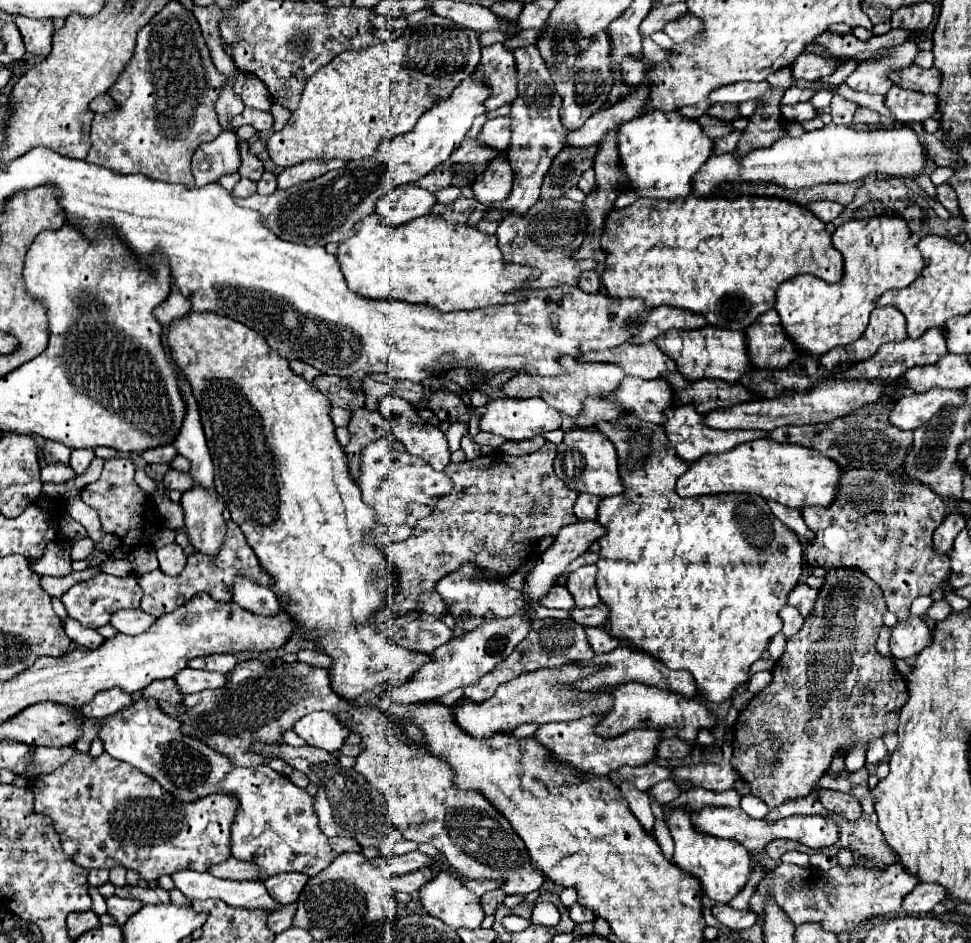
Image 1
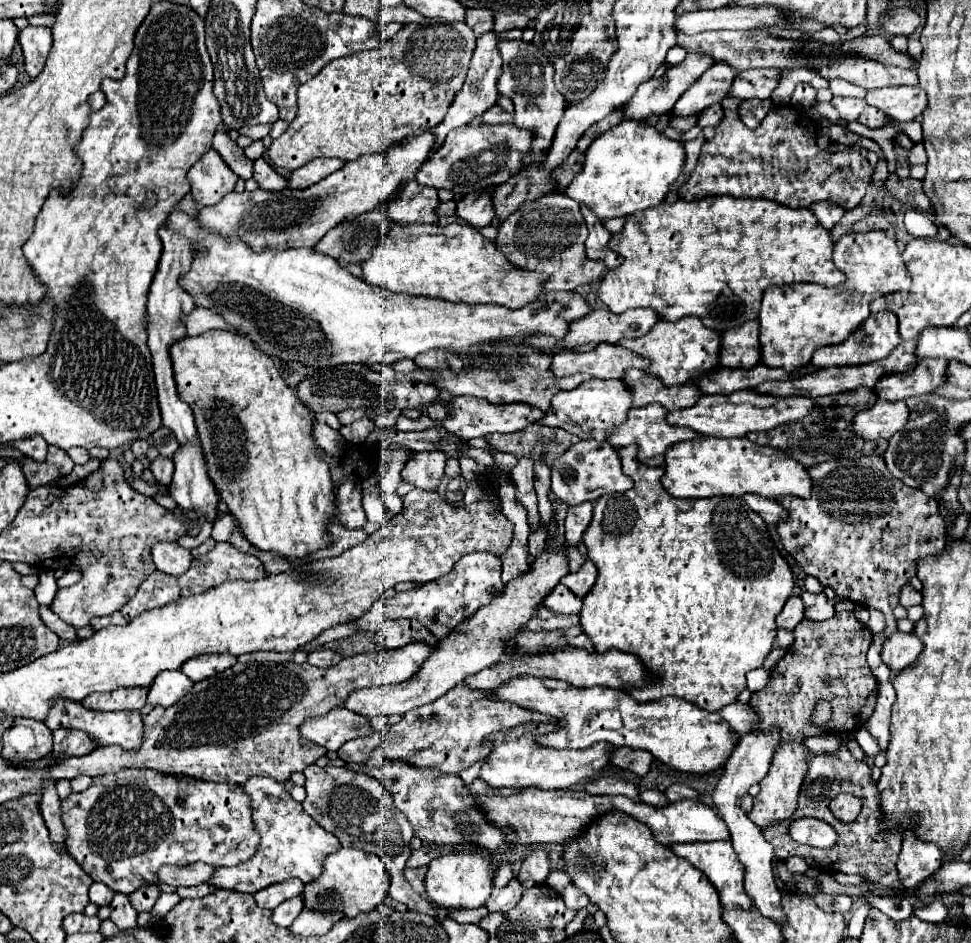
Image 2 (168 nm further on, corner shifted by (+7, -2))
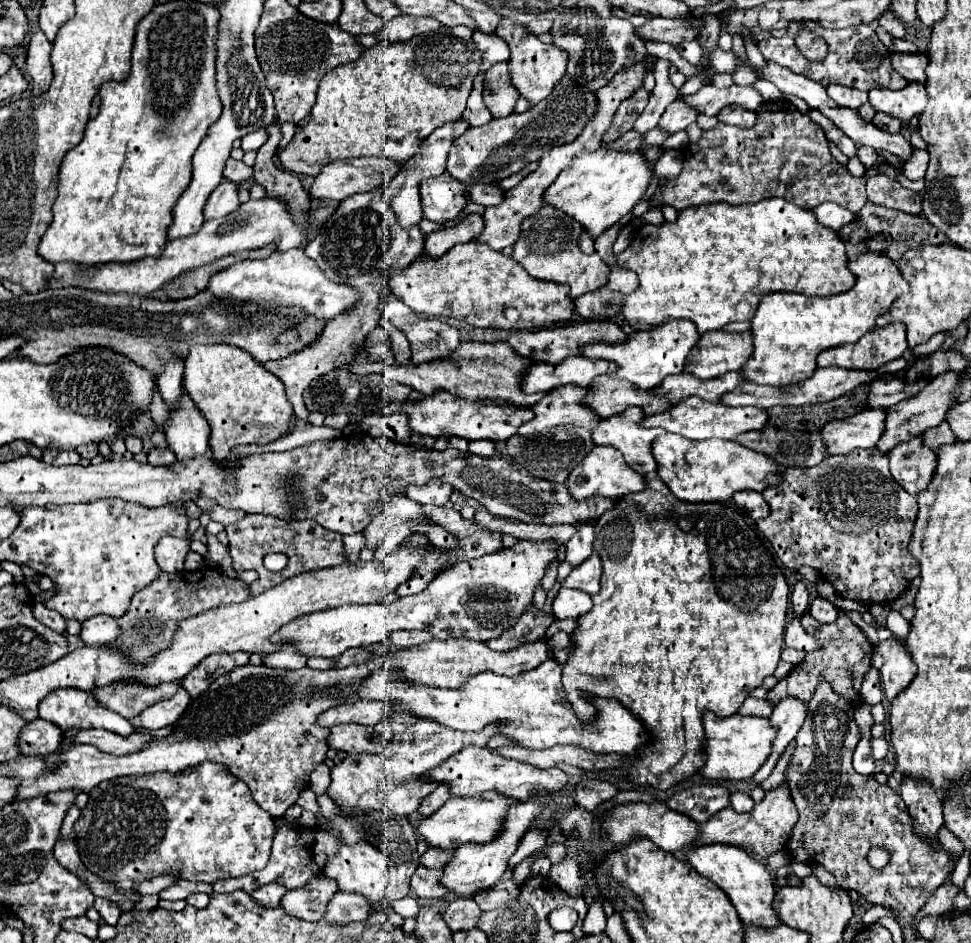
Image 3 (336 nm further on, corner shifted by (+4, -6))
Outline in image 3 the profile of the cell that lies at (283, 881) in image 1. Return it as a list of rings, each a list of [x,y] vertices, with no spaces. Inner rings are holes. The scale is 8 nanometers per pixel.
[[[266,884],[258,890],[254,890],[252,898],[262,906],[276,908],[276,906],[280,906],[280,900],[282,900],[284,892],[286,892],[286,888],[282,888],[282,884]]]

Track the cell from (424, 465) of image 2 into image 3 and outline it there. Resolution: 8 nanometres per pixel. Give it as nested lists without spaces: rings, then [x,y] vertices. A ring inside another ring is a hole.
[[[426,484],[426,488],[408,488],[406,496],[418,504],[444,506],[450,500],[452,490],[450,484]]]

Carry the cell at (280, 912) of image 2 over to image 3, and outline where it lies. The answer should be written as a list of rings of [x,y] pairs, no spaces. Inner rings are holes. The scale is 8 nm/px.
[[[324,874],[314,876],[308,880],[302,888],[288,890],[282,896],[280,906],[296,918],[302,918],[306,922],[322,920],[328,902],[338,892],[338,884],[332,878],[326,878]]]

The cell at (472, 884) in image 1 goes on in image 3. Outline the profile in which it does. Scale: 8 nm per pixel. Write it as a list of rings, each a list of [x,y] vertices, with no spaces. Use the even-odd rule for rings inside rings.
[[[530,828],[524,838],[518,844],[518,850],[514,852],[514,856],[510,858],[510,868],[514,868],[516,864],[520,864],[526,856],[538,852],[540,848],[544,848],[548,842],[548,828]]]

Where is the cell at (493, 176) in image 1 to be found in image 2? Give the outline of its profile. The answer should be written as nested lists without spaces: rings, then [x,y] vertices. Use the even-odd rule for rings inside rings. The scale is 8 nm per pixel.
[[[473,190],[473,192],[465,194],[457,202],[457,216],[467,220],[475,228],[483,228],[483,226],[491,224],[495,218],[495,208],[491,204],[491,192]]]

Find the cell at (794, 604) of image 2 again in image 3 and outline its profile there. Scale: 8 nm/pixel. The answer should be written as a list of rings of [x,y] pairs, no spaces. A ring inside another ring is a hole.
[[[798,580],[794,584],[794,590],[792,590],[792,608],[794,612],[800,616],[806,612],[808,608],[808,590],[806,590],[806,584],[802,580]]]

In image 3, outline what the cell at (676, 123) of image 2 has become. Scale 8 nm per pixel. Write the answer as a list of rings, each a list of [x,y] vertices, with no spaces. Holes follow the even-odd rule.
[[[654,128],[642,136],[642,148],[640,150],[644,150],[646,146],[656,146],[656,144],[660,146],[664,140],[666,140],[666,134],[660,128]]]

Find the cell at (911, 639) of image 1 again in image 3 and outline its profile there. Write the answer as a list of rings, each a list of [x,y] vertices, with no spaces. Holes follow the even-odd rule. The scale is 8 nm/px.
[[[892,638],[878,644],[878,654],[884,658],[884,666],[880,668],[882,690],[886,700],[892,702],[914,680],[916,668],[906,652],[906,646]]]

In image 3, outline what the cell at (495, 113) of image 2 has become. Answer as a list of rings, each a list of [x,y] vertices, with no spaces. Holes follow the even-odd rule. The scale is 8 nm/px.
[[[508,62],[494,64],[484,78],[484,104],[488,106],[492,116],[498,118],[514,112],[514,104],[518,96],[520,94],[512,84],[512,78],[508,72]]]

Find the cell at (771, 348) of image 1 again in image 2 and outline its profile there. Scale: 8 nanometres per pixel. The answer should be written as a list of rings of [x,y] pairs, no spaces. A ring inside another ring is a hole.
[[[749,320],[747,324],[727,330],[723,334],[723,352],[719,364],[725,368],[749,370],[761,362],[759,344],[759,320]]]

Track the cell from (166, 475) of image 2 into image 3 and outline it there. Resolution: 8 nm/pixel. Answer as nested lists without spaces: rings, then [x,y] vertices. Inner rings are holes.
[[[152,448],[148,452],[148,462],[154,466],[164,466],[164,464],[174,464],[176,456],[170,452],[170,448]]]

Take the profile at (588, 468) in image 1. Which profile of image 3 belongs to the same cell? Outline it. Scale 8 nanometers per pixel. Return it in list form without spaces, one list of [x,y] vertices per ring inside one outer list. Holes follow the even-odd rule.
[[[596,446],[582,464],[578,464],[578,468],[574,468],[574,472],[570,472],[568,476],[568,488],[570,494],[576,500],[582,498],[590,498],[590,496],[608,496],[608,498],[622,498],[626,494],[632,492],[640,492],[646,488],[646,478],[638,472],[634,472],[626,462],[622,452],[618,452],[616,448],[610,446]]]

